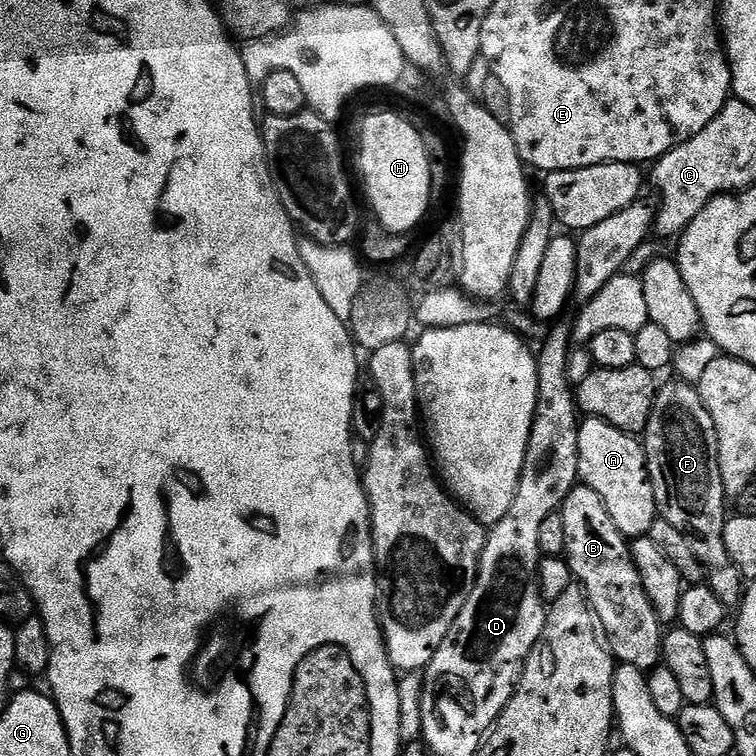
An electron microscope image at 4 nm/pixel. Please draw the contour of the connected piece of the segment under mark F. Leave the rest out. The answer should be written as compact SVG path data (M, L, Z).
M672 378L669 384L659 385L650 422L642 433L642 443L648 456L648 479L656 495L657 513L670 522L670 526L678 526L692 541L694 554L708 571L706 580L713 594L726 606L739 605L742 577L739 572L730 570L732 559L724 545L726 497L722 470L718 470L718 430L695 383Z

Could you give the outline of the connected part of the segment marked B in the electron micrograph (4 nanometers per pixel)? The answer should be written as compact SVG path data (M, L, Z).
M577 483L575 488L564 499L560 507L562 522L566 522L566 559L572 571L575 583L584 589L588 596L588 605L596 616L597 625L609 652L621 664L638 666L645 674L657 667L662 660L662 625L658 614L654 614L654 606L642 586L642 578L636 569L636 559L632 556L629 541L614 526L614 518L610 518L610 510L606 510L606 502L594 490Z

